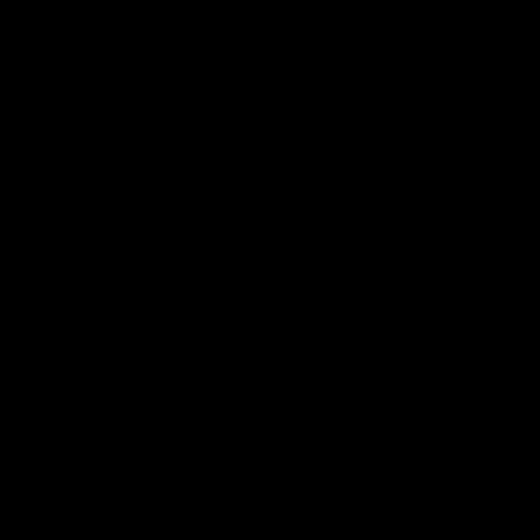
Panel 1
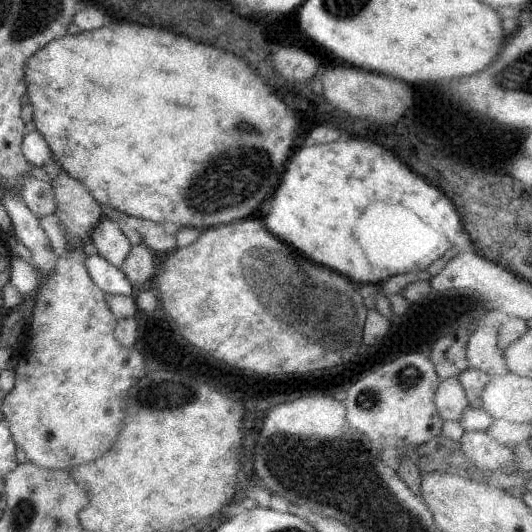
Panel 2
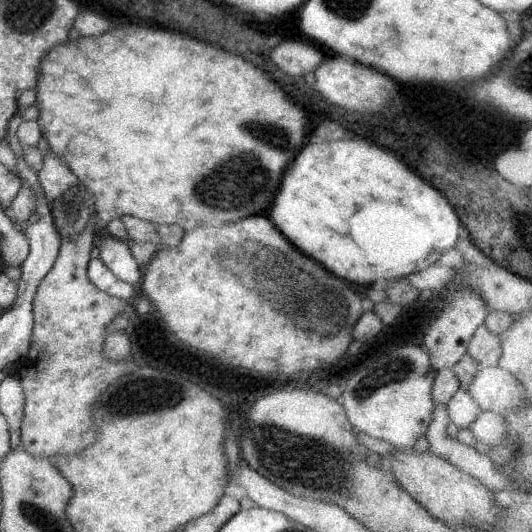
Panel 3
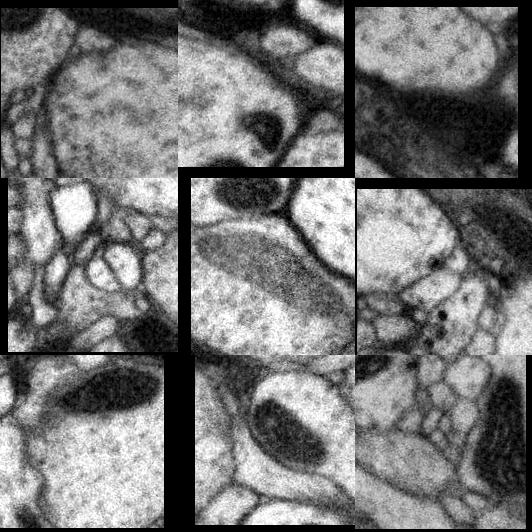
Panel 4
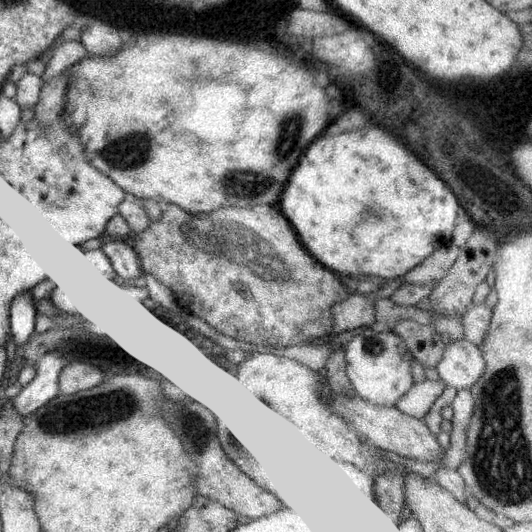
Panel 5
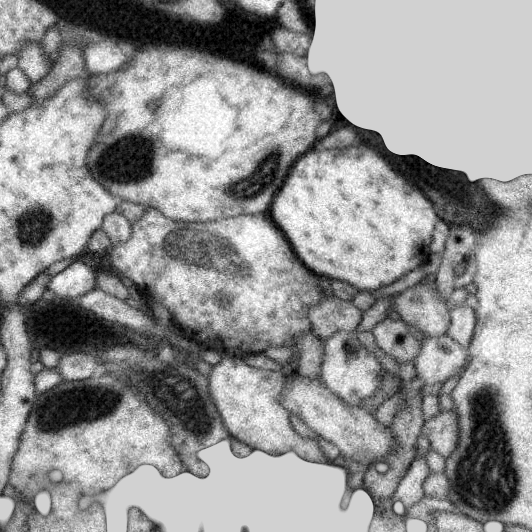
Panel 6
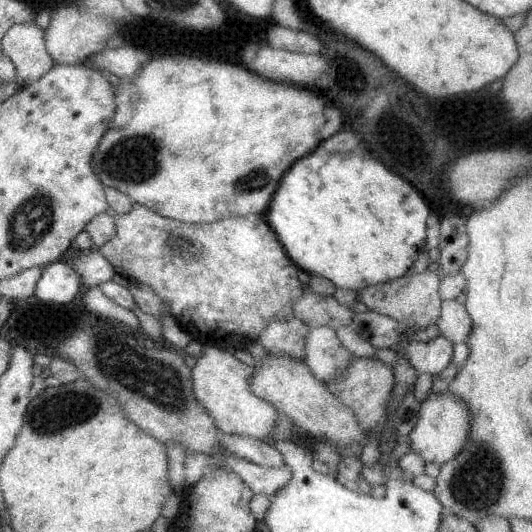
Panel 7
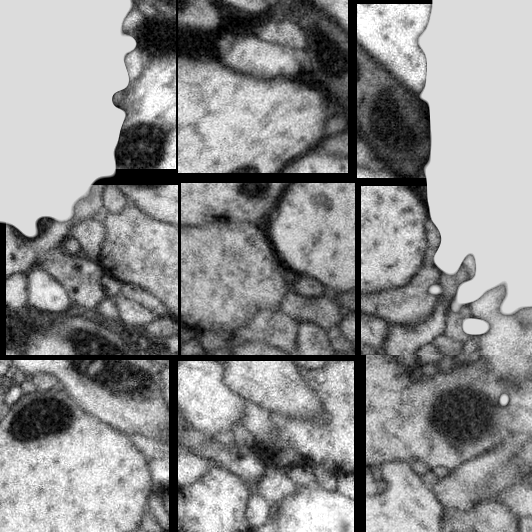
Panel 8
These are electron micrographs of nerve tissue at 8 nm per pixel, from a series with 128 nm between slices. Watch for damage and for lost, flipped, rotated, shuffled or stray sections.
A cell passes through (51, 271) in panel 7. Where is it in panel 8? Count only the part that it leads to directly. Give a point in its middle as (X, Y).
(45, 292)

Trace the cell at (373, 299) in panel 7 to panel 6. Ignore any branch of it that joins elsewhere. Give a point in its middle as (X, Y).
(422, 308)

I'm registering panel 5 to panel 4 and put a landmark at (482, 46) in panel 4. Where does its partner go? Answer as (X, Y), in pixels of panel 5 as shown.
(503, 32)

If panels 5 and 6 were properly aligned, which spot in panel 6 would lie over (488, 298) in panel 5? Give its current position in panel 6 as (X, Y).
(481, 306)

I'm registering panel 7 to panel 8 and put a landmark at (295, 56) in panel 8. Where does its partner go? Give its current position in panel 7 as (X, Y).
(303, 61)

